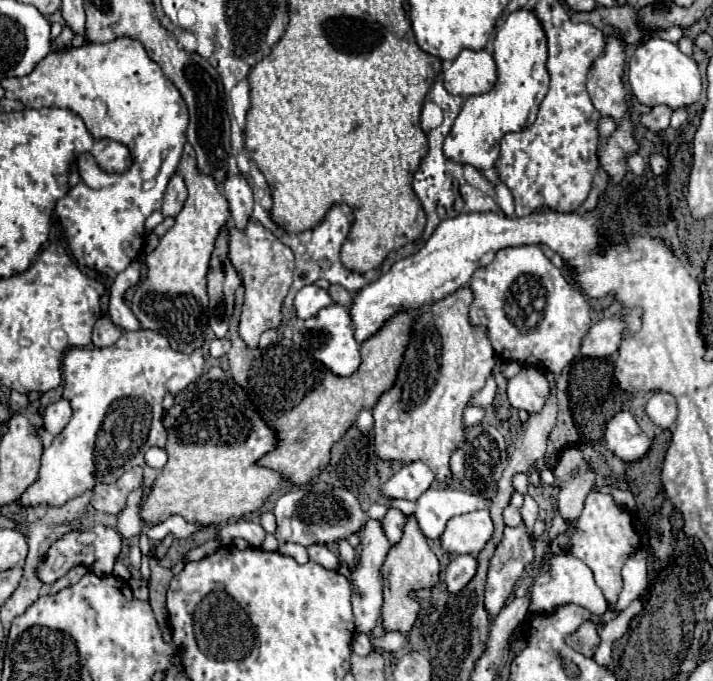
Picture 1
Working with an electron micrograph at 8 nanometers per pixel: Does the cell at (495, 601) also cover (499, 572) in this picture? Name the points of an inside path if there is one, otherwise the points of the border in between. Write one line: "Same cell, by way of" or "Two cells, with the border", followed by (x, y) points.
Same cell, by way of (500, 587)

